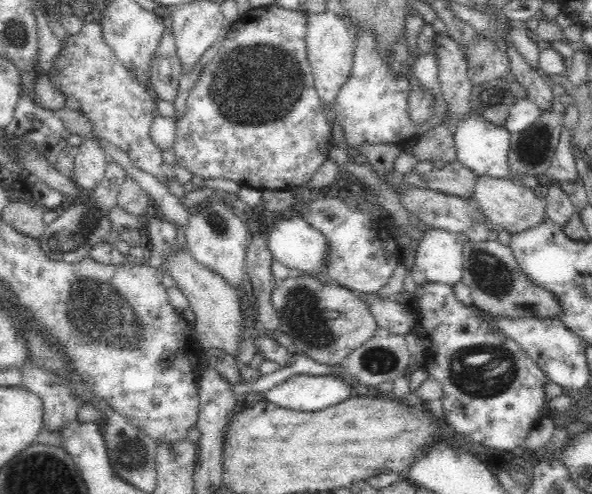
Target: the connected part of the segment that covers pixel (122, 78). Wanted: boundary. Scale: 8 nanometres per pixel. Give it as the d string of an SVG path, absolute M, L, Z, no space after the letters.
M95 19L85 21L81 30L67 38L67 46L60 50L56 71L47 74L57 90L74 96L80 110L93 123L94 134L125 151L135 167L148 172L167 185L177 181L173 167L162 159L162 150L150 137L150 128L157 114L153 92L139 82L115 56L103 38L102 28Z

